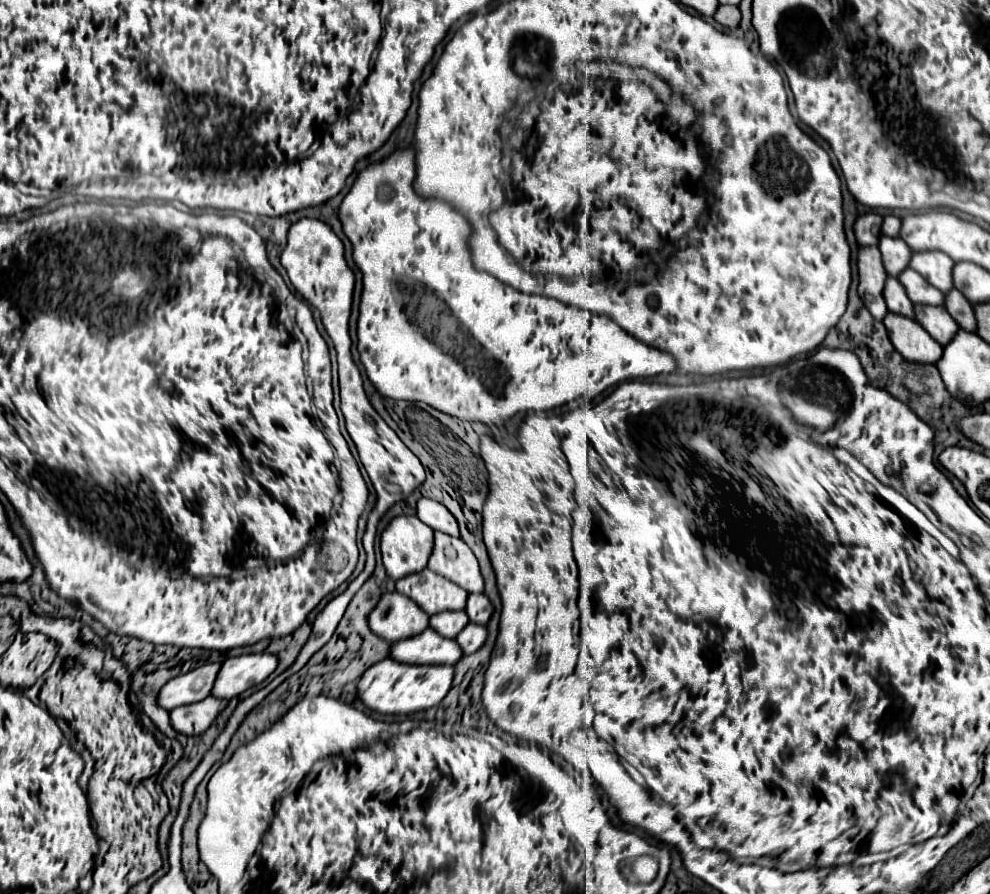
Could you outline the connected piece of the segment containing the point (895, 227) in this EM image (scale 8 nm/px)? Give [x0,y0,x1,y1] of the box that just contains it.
[881,214,901,236]

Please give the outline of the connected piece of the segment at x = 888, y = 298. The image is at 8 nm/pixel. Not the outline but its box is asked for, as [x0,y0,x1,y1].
[885,276,913,318]

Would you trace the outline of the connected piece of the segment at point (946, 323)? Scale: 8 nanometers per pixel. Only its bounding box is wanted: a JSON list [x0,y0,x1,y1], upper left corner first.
[915,304,959,346]

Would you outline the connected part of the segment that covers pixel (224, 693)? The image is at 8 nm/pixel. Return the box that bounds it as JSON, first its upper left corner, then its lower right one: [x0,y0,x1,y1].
[211,654,277,700]

